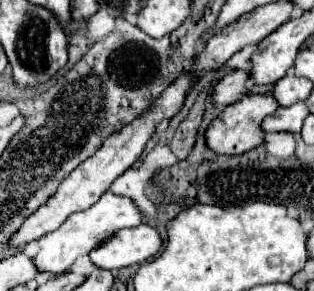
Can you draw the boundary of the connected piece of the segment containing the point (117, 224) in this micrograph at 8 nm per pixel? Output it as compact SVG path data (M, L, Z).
M106 191L92 207L88 207L86 211L72 213L56 231L40 237L40 241L38 241L40 251L34 257L34 263L40 271L46 271L46 273L54 273L54 275L68 273L72 263L78 257L88 255L100 243L110 239L112 233L116 233L124 227L136 227L140 223L142 223L142 213L130 197L120 197L120 195L114 195L112 191Z

